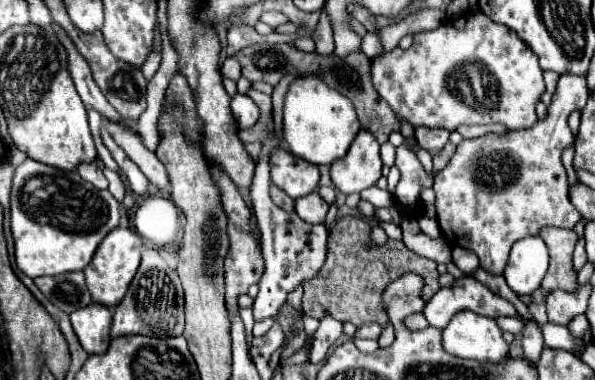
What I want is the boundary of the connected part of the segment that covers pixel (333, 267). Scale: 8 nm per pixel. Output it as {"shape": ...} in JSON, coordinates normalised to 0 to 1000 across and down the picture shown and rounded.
{"shape":[[[588,563],[565,579],[551,621],[551,663],[541,711],[521,742],[508,747],[508,816],[514,832],[541,837],[545,826],[555,826],[558,837],[571,847],[592,847],[595,858],[632,847],[645,863],[652,853],[652,821],[642,774],[655,742],[662,742],[682,716],[692,716],[713,732],[713,758],[706,774],[713,795],[719,795],[729,779],[729,768],[736,768],[739,747],[733,689],[696,668],[676,642],[676,632],[652,632],[645,647],[618,642],[622,600],[625,589],[608,568]]]}

